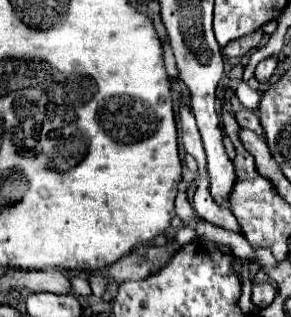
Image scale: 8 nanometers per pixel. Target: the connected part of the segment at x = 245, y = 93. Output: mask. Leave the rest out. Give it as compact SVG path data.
M239 83L239 87L237 87L235 95L239 97L239 101L241 101L247 109L253 109L253 111L257 111L257 109L259 109L261 95L259 95L259 91L253 91L247 83Z

